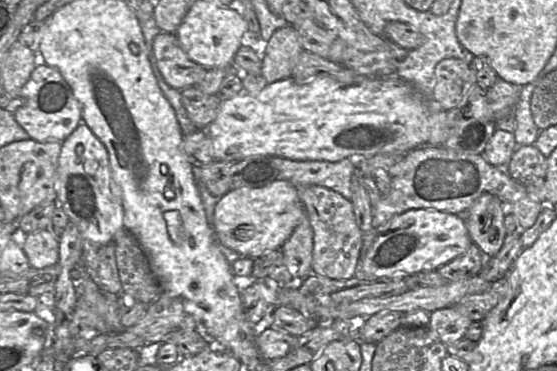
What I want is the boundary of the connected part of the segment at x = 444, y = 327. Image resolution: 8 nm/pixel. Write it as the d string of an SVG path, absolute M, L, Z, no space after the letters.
M454 307L436 310L430 313L429 327L444 345L465 338L472 321Z

